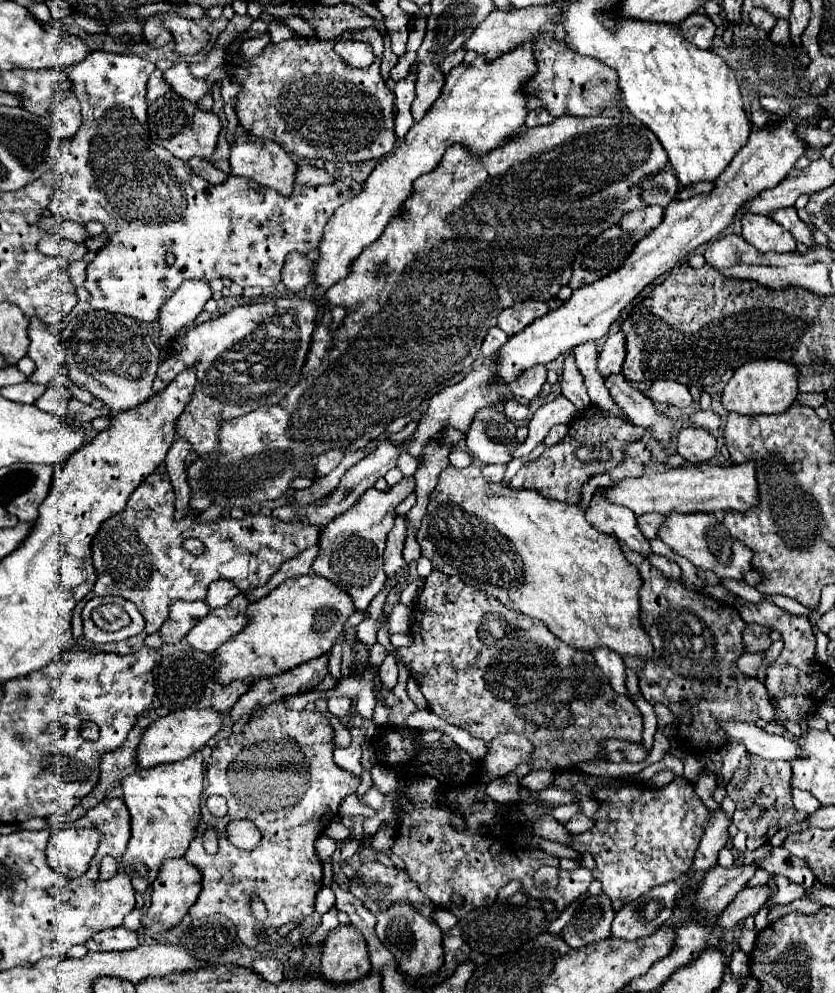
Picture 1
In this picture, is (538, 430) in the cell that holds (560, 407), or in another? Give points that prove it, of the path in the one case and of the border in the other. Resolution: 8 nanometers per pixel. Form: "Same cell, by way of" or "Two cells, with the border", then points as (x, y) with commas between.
Same cell, by way of (547, 409)

